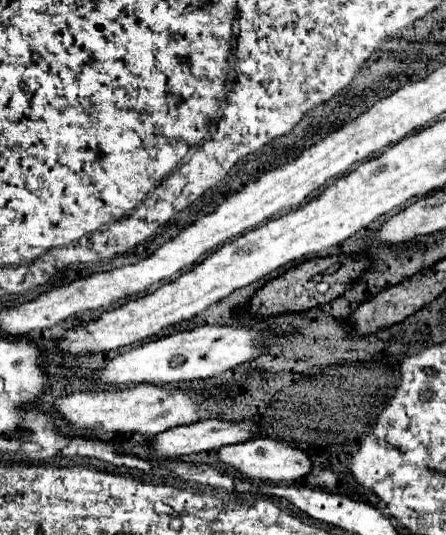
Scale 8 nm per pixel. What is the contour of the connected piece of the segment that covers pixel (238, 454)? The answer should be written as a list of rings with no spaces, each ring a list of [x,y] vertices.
[[[264,437],[234,443],[234,445],[224,445],[218,451],[214,451],[214,455],[220,463],[230,465],[232,469],[236,469],[242,477],[248,477],[250,481],[272,481],[272,483],[298,481],[310,471],[310,457],[304,451],[290,447],[286,443],[274,441],[274,439],[264,439]]]

